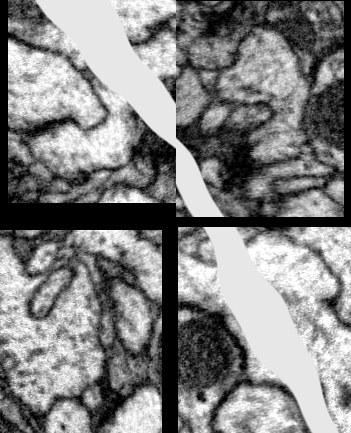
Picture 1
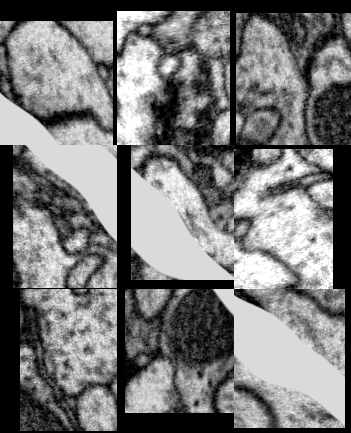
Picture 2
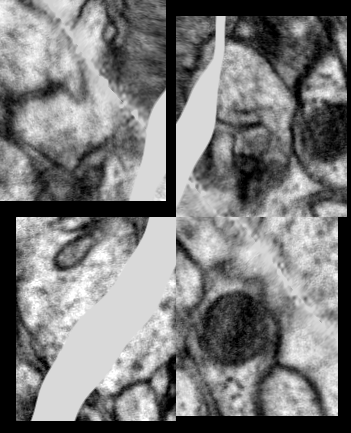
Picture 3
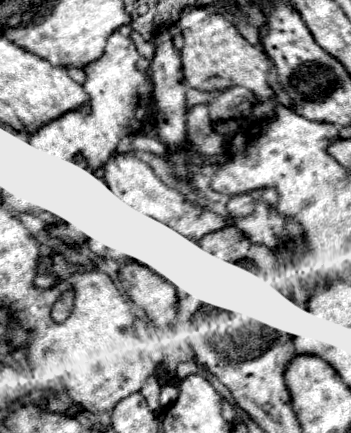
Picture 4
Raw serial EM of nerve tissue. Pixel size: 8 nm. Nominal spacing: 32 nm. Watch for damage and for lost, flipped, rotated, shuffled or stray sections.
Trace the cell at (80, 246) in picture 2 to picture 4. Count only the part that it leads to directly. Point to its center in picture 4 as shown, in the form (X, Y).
(46, 281)

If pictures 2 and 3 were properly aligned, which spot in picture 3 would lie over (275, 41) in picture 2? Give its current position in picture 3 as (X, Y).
(250, 61)

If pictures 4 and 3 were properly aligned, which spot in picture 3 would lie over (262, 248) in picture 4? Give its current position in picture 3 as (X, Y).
(257, 280)

